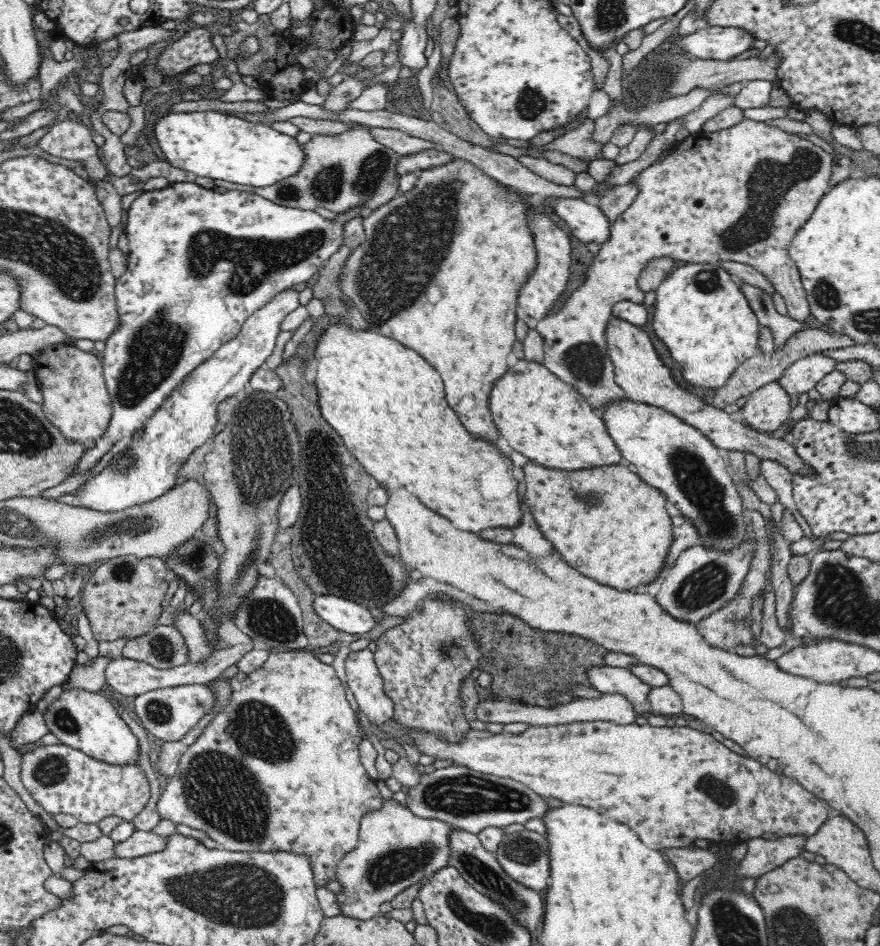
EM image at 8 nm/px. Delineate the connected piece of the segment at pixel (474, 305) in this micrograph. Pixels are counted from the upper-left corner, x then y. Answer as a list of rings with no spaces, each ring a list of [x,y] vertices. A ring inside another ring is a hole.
[[[455,158],[448,160],[446,164],[438,164],[432,168],[426,168],[418,172],[416,184],[410,190],[399,190],[398,194],[375,211],[372,211],[364,219],[365,242],[356,247],[350,254],[346,265],[343,267],[340,288],[341,291],[352,299],[354,307],[358,309],[364,320],[370,326],[369,330],[384,336],[393,338],[402,345],[416,351],[422,358],[426,358],[430,364],[440,373],[444,381],[445,397],[448,404],[456,411],[466,430],[472,434],[480,436],[484,440],[497,443],[499,434],[498,428],[492,418],[489,407],[490,391],[494,383],[506,374],[508,368],[508,354],[512,352],[512,344],[517,340],[516,330],[516,306],[519,306],[518,295],[527,278],[533,273],[537,265],[536,243],[533,241],[533,232],[530,229],[530,216],[532,211],[544,213],[544,207],[532,205],[530,197],[532,194],[520,192],[517,188],[506,186],[498,182],[495,178],[484,174],[475,164],[467,158]]]

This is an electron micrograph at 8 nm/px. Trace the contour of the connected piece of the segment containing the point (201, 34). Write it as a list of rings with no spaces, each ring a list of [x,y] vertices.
[[[192,28],[179,35],[180,40],[168,45],[159,56],[157,64],[164,77],[172,77],[196,64],[210,64],[221,58],[212,45],[208,30]]]

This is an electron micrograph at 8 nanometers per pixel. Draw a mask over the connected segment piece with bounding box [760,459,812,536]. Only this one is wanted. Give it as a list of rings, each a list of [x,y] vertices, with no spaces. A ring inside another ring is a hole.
[[[762,459],[760,469],[762,469],[762,476],[767,480],[768,485],[778,494],[779,504],[792,511],[792,515],[794,515],[794,519],[800,525],[802,531],[804,531],[804,535],[812,536],[810,526],[796,508],[791,482],[793,474],[778,462],[769,459]]]

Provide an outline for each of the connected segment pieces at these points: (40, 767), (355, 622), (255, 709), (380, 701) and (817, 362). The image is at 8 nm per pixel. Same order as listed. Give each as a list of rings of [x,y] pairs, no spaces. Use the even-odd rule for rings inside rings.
[[[64,743],[35,746],[22,755],[21,780],[32,798],[52,814],[71,814],[84,824],[97,824],[107,816],[132,821],[150,800],[150,784],[138,765],[112,765],[98,761]]]
[[[316,595],[313,607],[320,618],[342,632],[359,636],[376,626],[376,619],[368,607],[340,597]]]
[[[312,649],[296,650],[288,652],[270,652],[264,664],[261,664],[248,674],[242,684],[237,684],[231,694],[231,700],[227,702],[224,709],[220,710],[218,716],[212,718],[210,724],[202,730],[202,734],[190,744],[180,757],[177,771],[166,789],[160,795],[157,809],[161,818],[171,820],[173,823],[186,824],[194,830],[201,830],[205,836],[212,838],[219,845],[232,852],[252,851],[280,851],[294,854],[304,854],[310,859],[312,875],[314,875],[314,887],[326,888],[330,881],[337,880],[337,866],[340,859],[344,858],[351,850],[356,848],[359,839],[359,826],[361,818],[369,812],[380,810],[385,803],[375,780],[369,777],[367,770],[361,763],[359,746],[360,723],[356,712],[352,710],[350,702],[346,700],[346,690],[338,679],[336,671],[331,664],[322,663]]]
[[[370,649],[350,651],[345,660],[348,686],[362,713],[375,722],[393,718],[396,705],[383,689],[383,678]]]
[[[826,351],[816,352],[790,364],[778,381],[788,394],[802,394],[812,390],[825,374],[830,374],[836,363]]]

